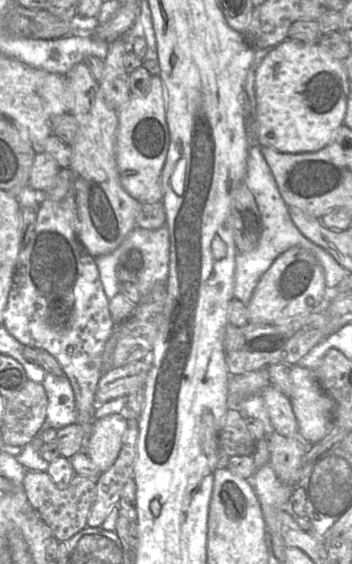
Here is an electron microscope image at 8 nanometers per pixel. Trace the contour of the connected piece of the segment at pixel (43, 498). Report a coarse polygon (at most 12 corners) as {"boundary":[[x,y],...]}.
{"boundary":[[27,471],[28,503],[60,542],[87,527],[96,480]]}

